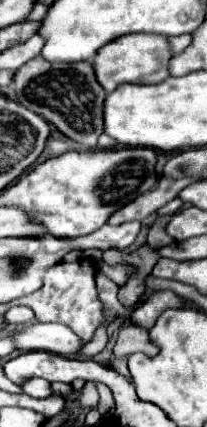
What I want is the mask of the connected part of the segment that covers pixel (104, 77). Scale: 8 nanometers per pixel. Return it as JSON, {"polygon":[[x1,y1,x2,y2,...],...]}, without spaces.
{"polygon":[[127,34,121,36,107,46,103,46,93,58,93,66,97,72,99,84,105,92,113,92,121,84,159,84,169,78,169,60,171,48,167,36,159,34]]}

